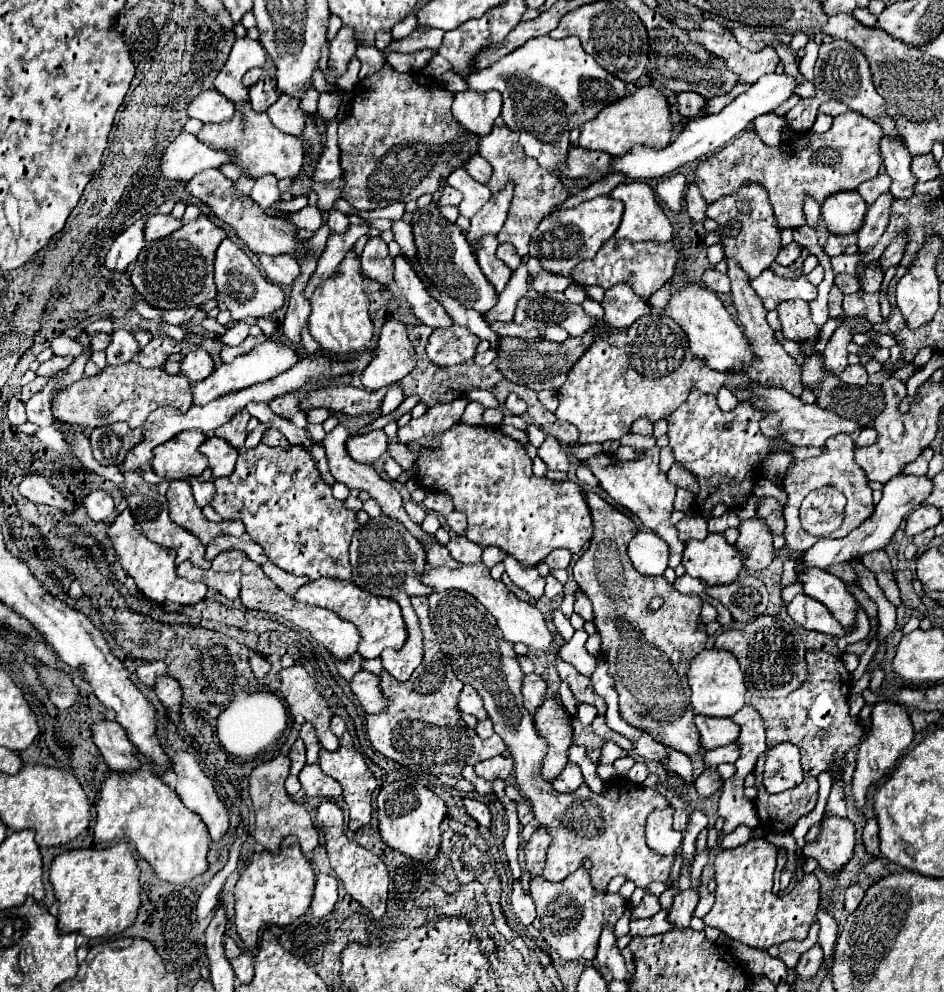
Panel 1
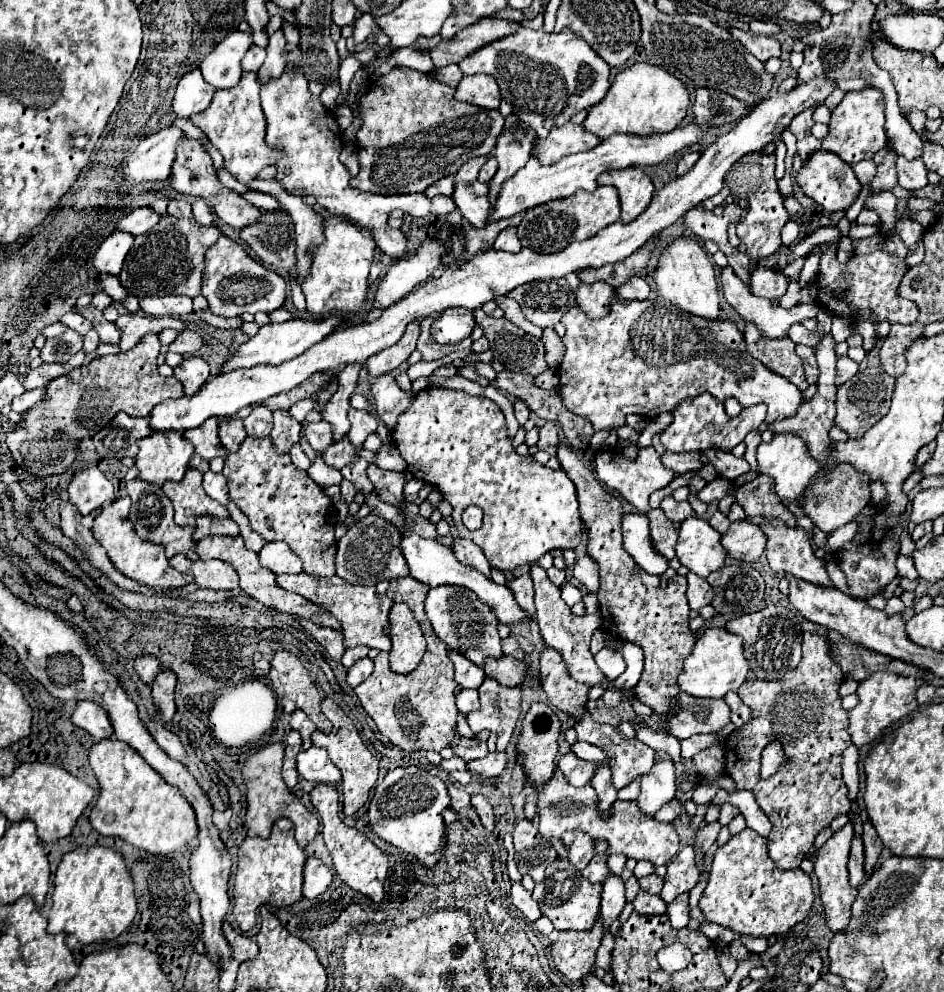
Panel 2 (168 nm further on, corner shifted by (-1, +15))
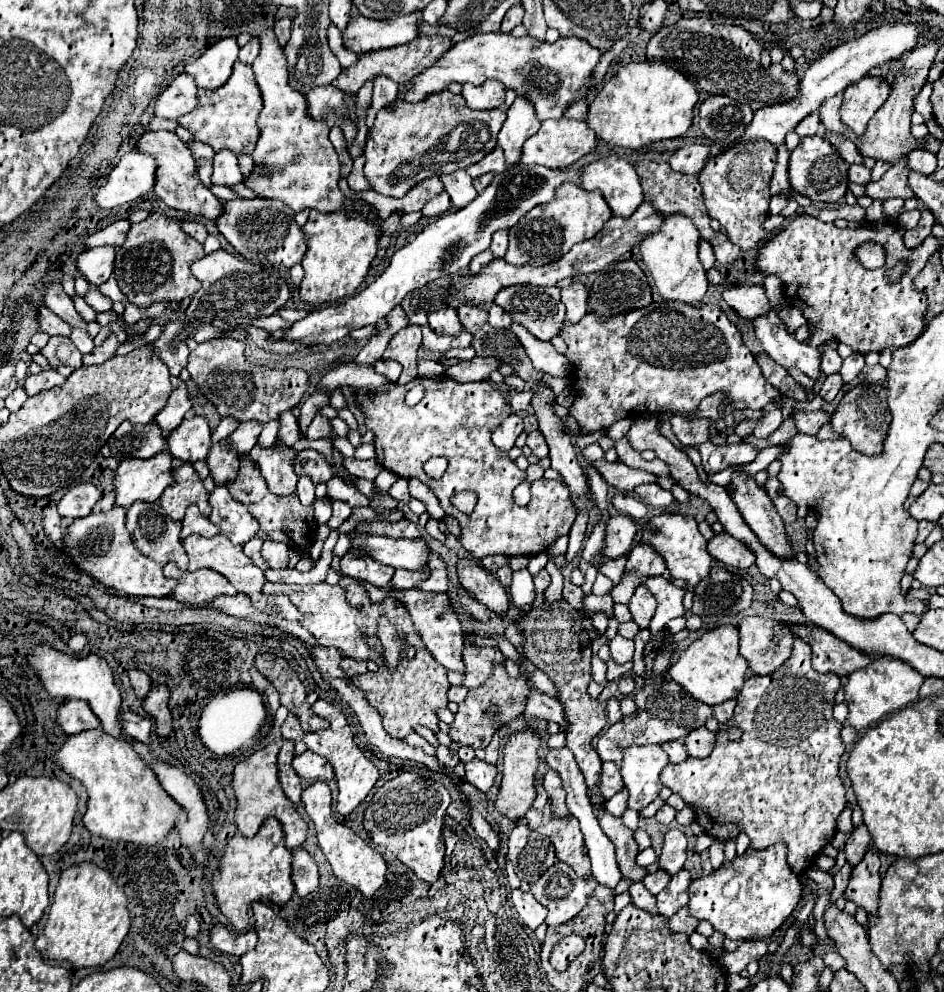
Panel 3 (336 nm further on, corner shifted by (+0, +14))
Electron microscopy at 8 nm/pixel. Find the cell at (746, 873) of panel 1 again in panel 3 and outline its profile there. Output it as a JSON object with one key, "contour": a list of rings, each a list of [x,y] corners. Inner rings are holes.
{"contour":[[[777,842],[765,850],[751,850],[747,848],[745,854],[735,856],[733,860],[725,860],[721,868],[713,870],[709,876],[697,878],[689,886],[689,914],[697,920],[707,920],[713,924],[715,930],[721,930],[731,940],[761,940],[771,936],[797,908],[803,886],[799,882],[799,876],[787,866],[785,862],[787,848],[783,842]]]}

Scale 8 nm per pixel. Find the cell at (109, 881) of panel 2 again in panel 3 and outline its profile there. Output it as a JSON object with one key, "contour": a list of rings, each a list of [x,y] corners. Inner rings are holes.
{"contour":[[[91,862],[71,866],[63,870],[49,908],[49,918],[43,930],[47,938],[47,954],[53,960],[69,960],[75,966],[101,966],[115,956],[129,932],[129,922],[127,896],[107,870]]]}

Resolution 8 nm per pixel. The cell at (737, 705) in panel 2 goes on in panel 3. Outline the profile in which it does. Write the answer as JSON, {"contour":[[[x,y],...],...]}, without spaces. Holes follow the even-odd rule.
{"contour":[[[727,700],[727,702],[723,702],[723,704],[719,704],[719,706],[715,706],[715,708],[713,708],[715,718],[717,718],[717,722],[719,722],[719,724],[727,724],[727,722],[733,718],[735,704],[737,704],[735,700]]]}

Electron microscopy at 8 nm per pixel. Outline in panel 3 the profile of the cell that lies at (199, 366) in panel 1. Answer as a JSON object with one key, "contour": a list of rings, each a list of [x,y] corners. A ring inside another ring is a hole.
{"contour":[[[175,378],[175,390],[169,396],[167,406],[155,416],[155,420],[163,430],[171,432],[179,426],[179,422],[185,418],[189,410],[191,410],[191,396],[189,396],[187,384],[181,378]]]}

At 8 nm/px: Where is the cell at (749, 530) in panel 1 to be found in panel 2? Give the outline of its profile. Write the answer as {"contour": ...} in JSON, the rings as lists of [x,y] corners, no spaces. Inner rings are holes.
{"contour":[[[746,521],[730,523],[728,531],[720,537],[720,543],[728,557],[736,561],[758,561],[758,557],[764,553],[764,533],[760,533],[758,525]]]}

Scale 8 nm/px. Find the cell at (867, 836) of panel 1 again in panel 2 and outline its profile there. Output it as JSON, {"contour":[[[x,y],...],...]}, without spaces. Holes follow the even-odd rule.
{"contour":[[[870,821],[864,823],[862,839],[864,839],[864,855],[866,855],[864,871],[866,871],[866,879],[868,879],[874,873],[878,857],[880,857],[880,851],[882,851],[882,841],[878,839],[878,835],[876,835],[876,831],[874,831],[874,827],[872,827]]]}

